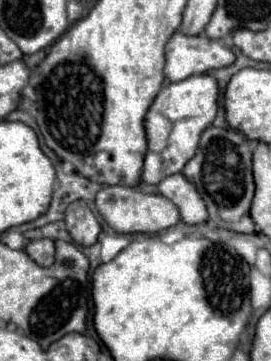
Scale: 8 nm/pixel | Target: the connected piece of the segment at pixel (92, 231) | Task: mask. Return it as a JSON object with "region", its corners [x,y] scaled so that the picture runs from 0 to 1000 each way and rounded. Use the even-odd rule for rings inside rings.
{"region":[[[273,557],[244,579],[244,634],[273,673],[288,679],[347,679],[369,645],[369,618],[310,557]]]}

